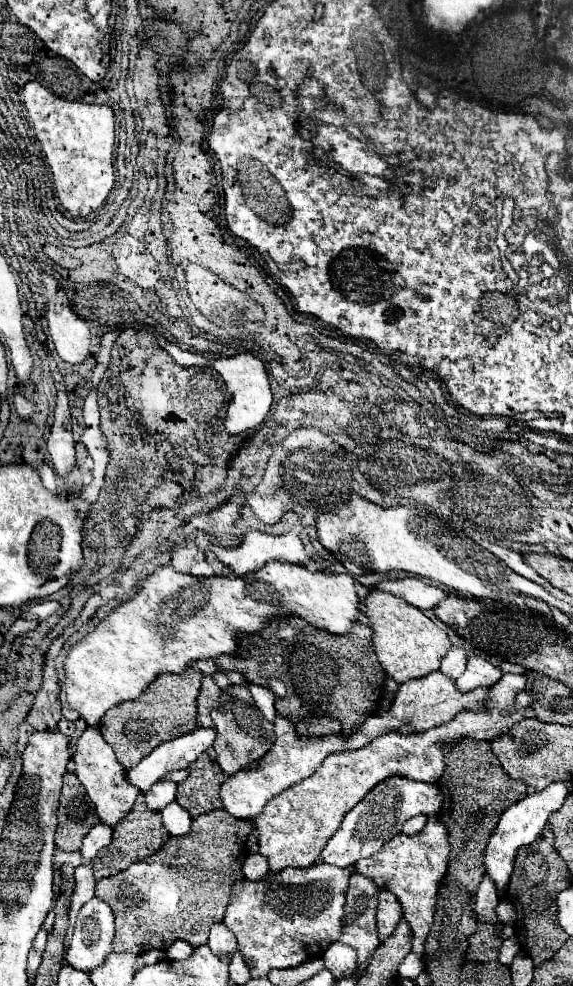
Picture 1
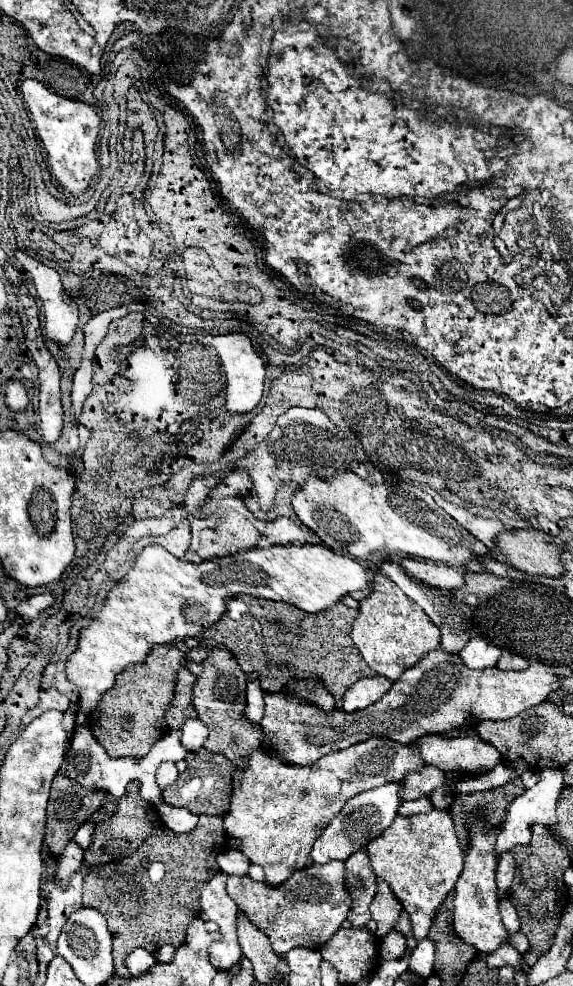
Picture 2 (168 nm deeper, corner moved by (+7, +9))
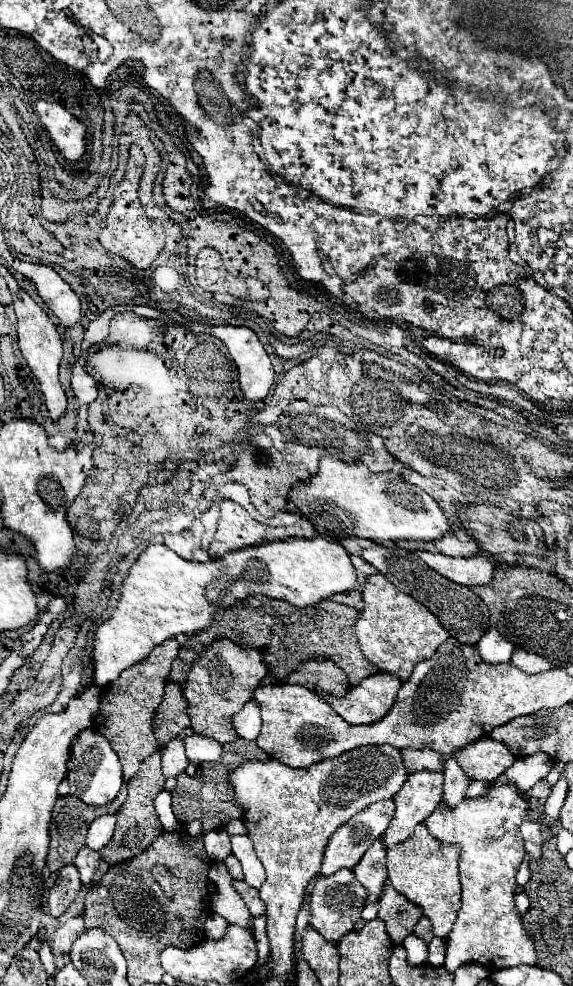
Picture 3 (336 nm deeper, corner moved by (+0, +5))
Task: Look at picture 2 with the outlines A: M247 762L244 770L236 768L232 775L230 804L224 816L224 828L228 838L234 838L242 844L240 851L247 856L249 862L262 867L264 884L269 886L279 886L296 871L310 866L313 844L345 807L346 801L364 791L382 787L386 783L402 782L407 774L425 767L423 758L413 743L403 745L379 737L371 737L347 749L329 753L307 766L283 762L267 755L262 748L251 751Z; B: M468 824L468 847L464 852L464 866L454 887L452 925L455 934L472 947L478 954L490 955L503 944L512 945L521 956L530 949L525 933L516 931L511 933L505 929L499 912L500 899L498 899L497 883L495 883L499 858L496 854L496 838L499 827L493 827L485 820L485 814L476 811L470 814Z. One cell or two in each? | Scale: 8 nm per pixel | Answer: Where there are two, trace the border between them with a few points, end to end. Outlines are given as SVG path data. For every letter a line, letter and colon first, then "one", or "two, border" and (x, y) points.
A: one
B: one

